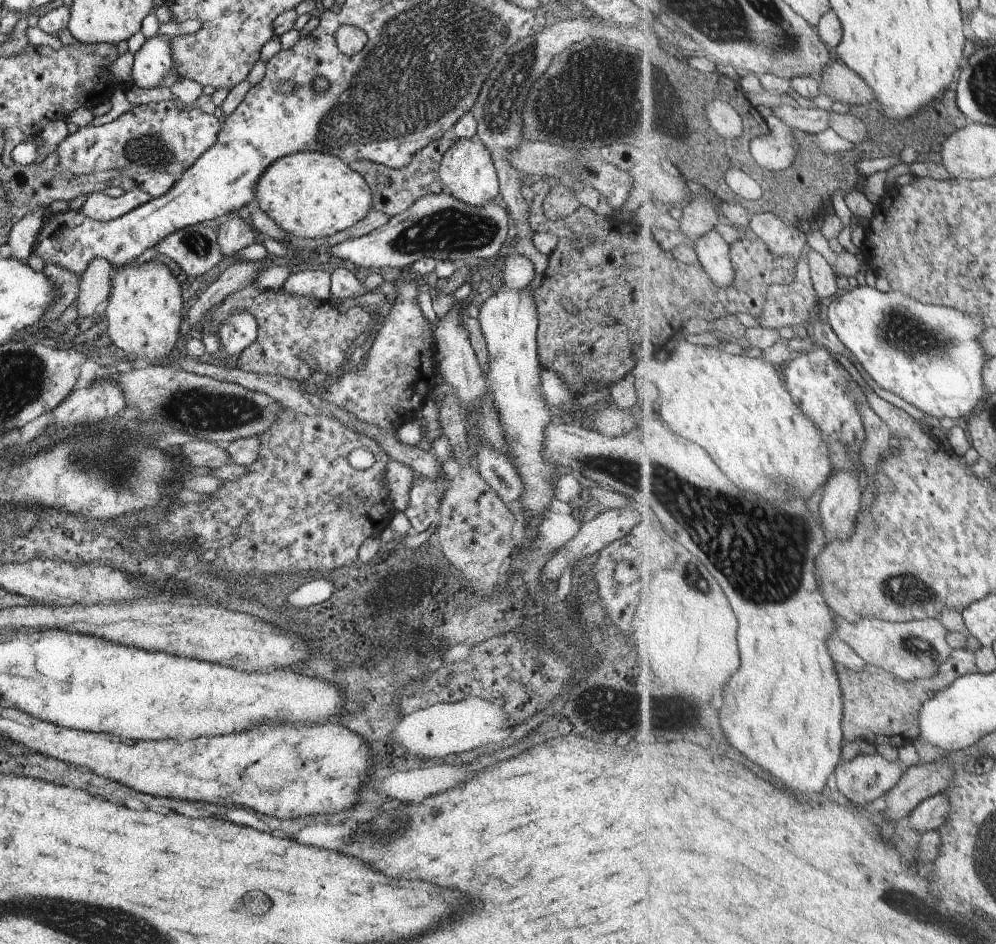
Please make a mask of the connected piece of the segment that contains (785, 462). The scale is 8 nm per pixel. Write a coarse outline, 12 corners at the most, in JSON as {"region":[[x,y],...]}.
{"region":[[726,346],[635,349],[660,427],[737,484],[809,498],[834,468],[780,369]]}

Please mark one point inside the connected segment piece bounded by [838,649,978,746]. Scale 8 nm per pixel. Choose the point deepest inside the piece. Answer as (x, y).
(893, 704)

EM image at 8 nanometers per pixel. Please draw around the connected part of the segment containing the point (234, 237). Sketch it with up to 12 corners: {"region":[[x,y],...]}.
{"region":[[229,213],[217,242],[222,258],[254,243],[254,232]]}

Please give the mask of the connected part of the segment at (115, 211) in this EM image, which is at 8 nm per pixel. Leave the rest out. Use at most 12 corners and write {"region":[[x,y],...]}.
{"region":[[143,190],[90,193],[78,212],[108,222],[149,202]]}

